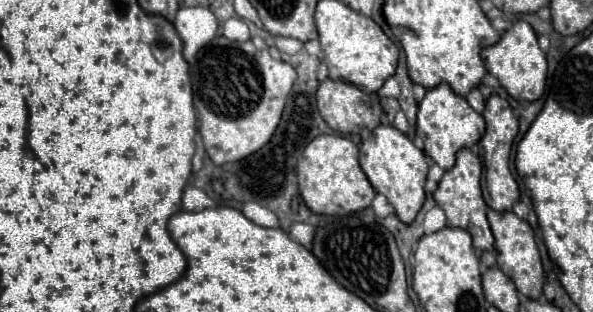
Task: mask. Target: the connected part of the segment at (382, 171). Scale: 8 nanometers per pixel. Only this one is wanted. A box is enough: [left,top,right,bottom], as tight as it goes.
[359,124,429,224]

